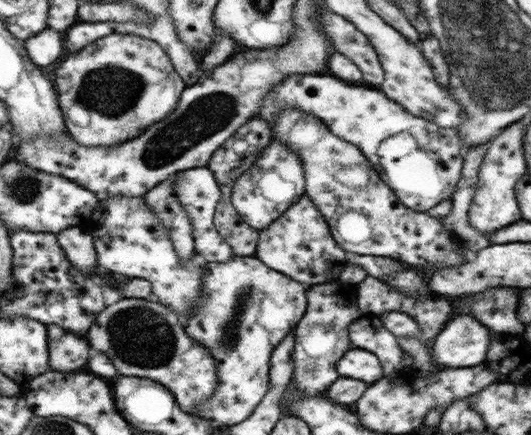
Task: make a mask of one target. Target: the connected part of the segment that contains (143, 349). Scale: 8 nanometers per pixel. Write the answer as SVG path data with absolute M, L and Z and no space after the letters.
M122 298L106 306L87 333L89 335L84 337L99 353L107 354L119 376L145 378L164 385L175 396L179 408L187 414L193 408L203 406L219 385L217 362L211 352L183 330L182 321L175 311L153 299Z

